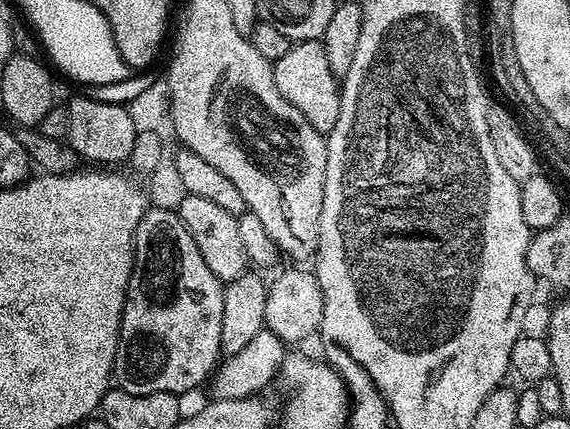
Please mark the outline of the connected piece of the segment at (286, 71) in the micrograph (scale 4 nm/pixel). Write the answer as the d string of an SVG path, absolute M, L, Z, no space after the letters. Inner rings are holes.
M320 41L292 43L289 51L273 63L273 75L279 96L283 96L287 104L295 104L295 108L303 112L311 128L328 136L335 128L335 120L339 120L341 88L339 80L331 72L331 64L327 64L324 45Z

